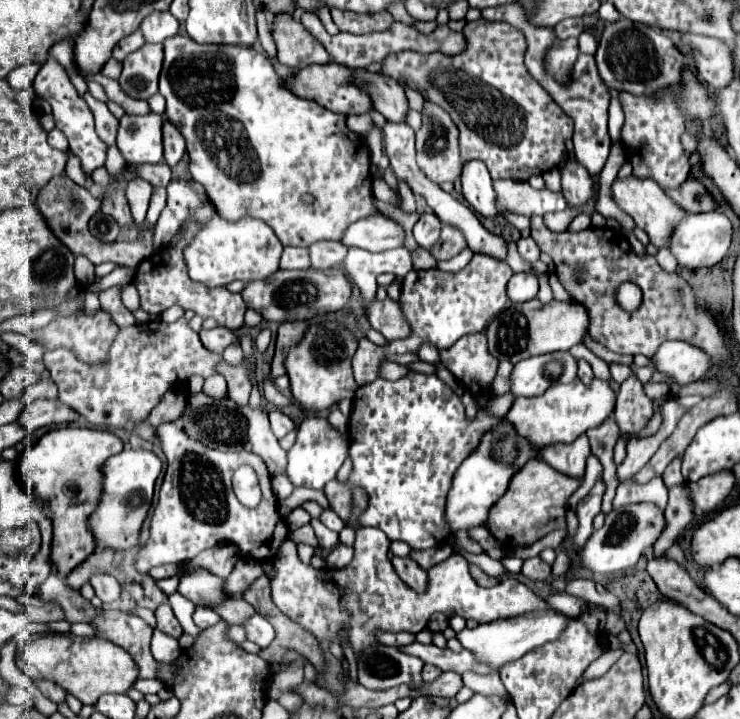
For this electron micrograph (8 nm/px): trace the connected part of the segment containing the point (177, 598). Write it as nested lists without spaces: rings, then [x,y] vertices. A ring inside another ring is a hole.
[[[181,593],[169,595],[169,605],[173,607],[173,611],[175,611],[175,615],[177,615],[183,631],[189,633],[189,635],[193,635],[193,637],[197,637],[199,629],[195,627],[193,619],[191,619],[191,615],[193,615],[193,611],[195,611],[195,605],[193,605],[189,599],[185,599]]]

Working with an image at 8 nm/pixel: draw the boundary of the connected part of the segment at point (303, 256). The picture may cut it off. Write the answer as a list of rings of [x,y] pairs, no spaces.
[[[285,247],[281,257],[281,269],[309,269],[309,251],[301,247]]]

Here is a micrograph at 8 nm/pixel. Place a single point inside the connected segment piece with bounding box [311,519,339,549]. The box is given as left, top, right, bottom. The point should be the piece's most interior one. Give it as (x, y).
(328, 539)

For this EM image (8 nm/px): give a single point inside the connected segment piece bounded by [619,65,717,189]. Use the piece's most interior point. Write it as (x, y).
(652, 131)

